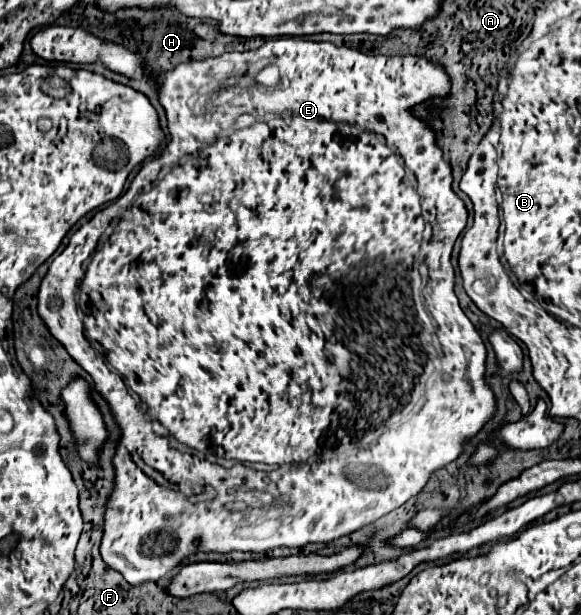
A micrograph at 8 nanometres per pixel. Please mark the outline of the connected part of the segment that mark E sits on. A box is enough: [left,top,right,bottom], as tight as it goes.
[38,39,496,585]

